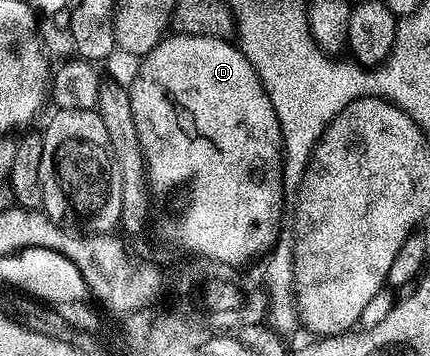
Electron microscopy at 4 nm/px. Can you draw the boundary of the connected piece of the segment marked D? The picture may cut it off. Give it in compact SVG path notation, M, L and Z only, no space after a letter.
M166 34L164 39L155 45L140 60L137 76L128 84L131 97L131 114L135 116L135 129L139 133L139 145L145 158L145 173L150 188L157 191L169 191L172 187L181 187L189 183L189 204L184 204L185 227L189 227L189 239L193 239L193 247L201 247L201 251L209 251L209 255L221 255L221 259L234 259L238 265L245 265L252 259L260 260L272 248L279 238L277 230L281 227L281 206L285 203L286 184L283 182L283 152L281 150L281 130L279 117L275 117L275 109L271 105L271 97L263 89L257 71L247 61L241 48L228 39L215 37L195 37L194 35Z

